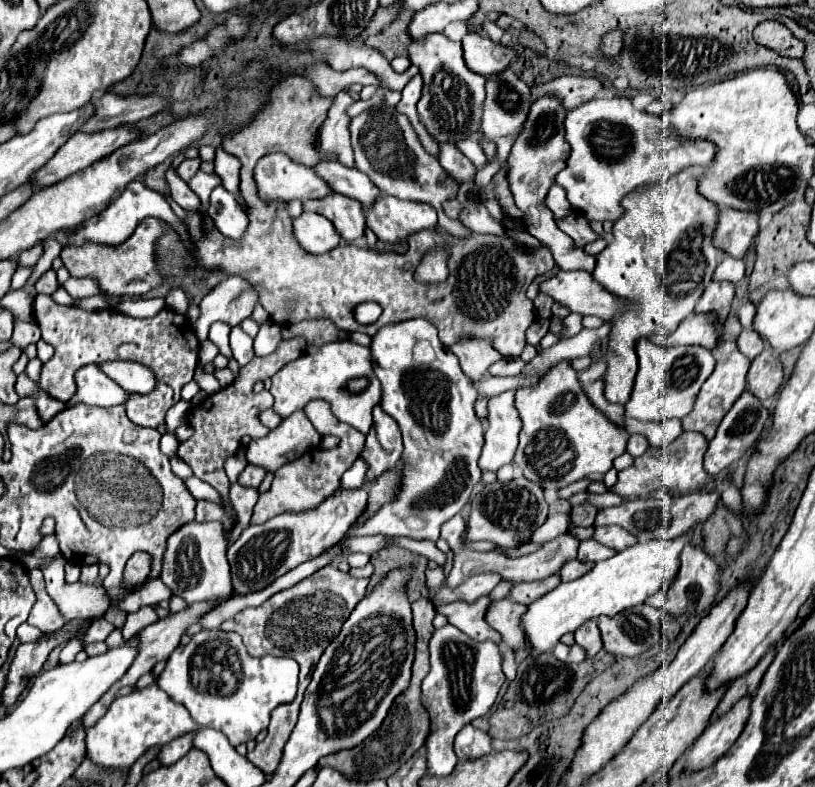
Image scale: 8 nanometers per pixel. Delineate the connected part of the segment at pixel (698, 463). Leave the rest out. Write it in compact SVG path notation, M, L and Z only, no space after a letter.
M681 432L671 444L665 446L651 446L643 456L635 458L635 464L631 468L625 468L619 472L617 484L611 492L625 496L625 498L647 498L649 494L663 488L671 496L685 496L701 492L713 476L705 474L703 468L703 456L709 446L709 440L699 432Z

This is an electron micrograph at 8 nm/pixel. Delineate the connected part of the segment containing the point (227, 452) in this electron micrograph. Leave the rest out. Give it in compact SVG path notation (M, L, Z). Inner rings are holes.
M301 336L291 338L291 340L283 340L273 354L265 356L267 362L259 362L257 358L253 358L249 364L245 364L239 370L239 376L235 378L235 382L231 386L219 390L213 396L207 396L207 400L203 400L197 408L193 408L189 412L189 424L195 428L195 434L189 440L179 444L177 454L181 460L185 460L191 466L193 474L197 478L201 478L203 482L211 484L223 496L225 502L227 502L227 490L229 490L229 478L227 478L225 468L223 468L225 460L237 452L243 436L261 438L261 436L271 432L267 426L261 424L259 414L273 406L273 396L269 390L253 392L254 384L258 381L263 382L265 378L271 378L277 370L281 370L281 366L299 358L305 352L305 346L307 346L307 342ZM267 364L269 364L269 370L267 370Z

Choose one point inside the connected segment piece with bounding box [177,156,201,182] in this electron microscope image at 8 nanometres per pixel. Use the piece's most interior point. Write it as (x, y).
(188, 169)

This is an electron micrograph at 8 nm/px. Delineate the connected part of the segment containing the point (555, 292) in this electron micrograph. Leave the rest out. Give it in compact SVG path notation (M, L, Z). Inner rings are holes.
M561 270L557 276L541 284L541 292L567 306L571 312L579 312L583 316L591 314L603 320L613 318L613 314L621 314L621 306L625 306L621 298L613 298L613 294L601 290L585 270Z

